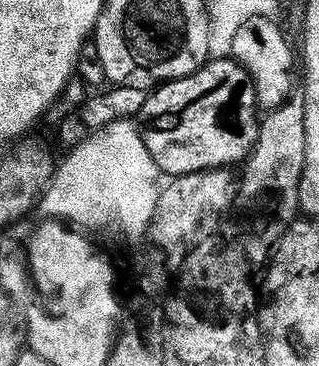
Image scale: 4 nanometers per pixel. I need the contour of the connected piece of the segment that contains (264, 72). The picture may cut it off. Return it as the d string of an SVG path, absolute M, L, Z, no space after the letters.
M251 16L250 20L238 28L234 35L231 57L240 65L245 66L252 78L252 85L256 87L258 102L261 107L275 108L293 97L292 85L297 85L298 78L292 73L298 70L298 54L292 51L284 30L275 22L272 16Z

